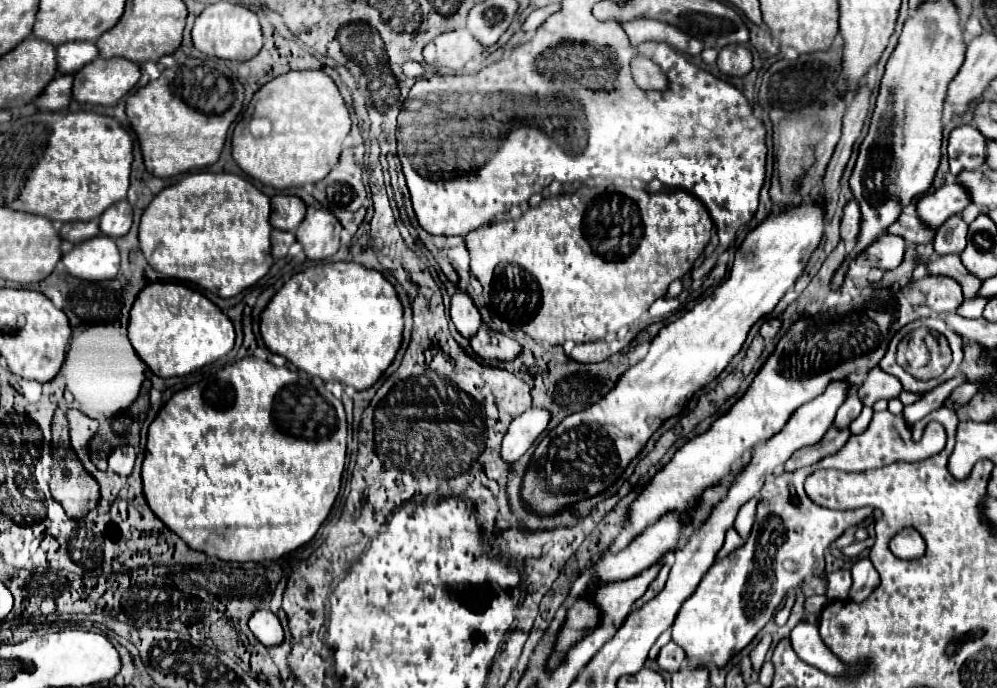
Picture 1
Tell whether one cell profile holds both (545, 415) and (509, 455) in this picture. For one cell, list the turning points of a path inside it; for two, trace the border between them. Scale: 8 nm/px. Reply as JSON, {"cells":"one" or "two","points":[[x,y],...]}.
{"cells":"one","points":[[527,437]]}

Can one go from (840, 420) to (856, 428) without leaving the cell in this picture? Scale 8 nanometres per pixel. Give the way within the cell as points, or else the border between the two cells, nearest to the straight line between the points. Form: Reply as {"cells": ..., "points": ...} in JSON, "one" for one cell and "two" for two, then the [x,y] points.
{"cells":"two","points":[[849,427],[851,425],[851,422],[855,420],[857,416],[859,416],[864,406]]}

